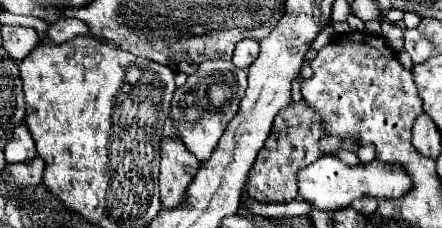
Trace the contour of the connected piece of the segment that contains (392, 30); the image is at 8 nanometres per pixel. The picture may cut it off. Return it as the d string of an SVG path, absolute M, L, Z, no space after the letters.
M381 20L381 26L383 26L383 38L385 42L395 50L395 52L401 52L403 50L403 30L387 20Z

